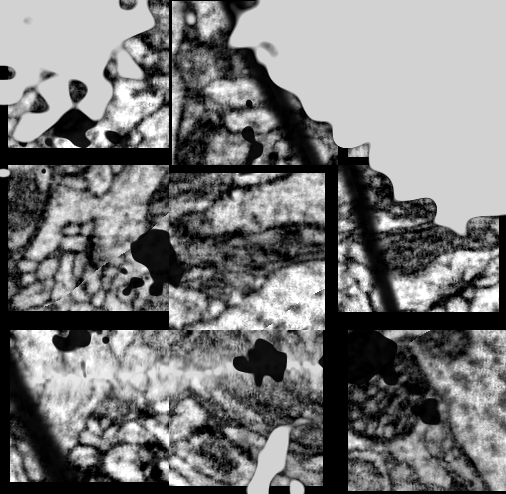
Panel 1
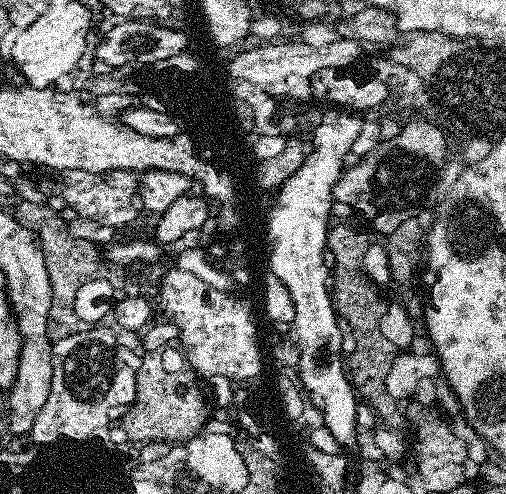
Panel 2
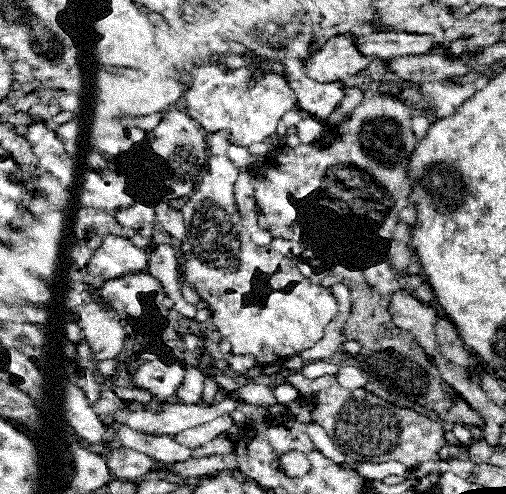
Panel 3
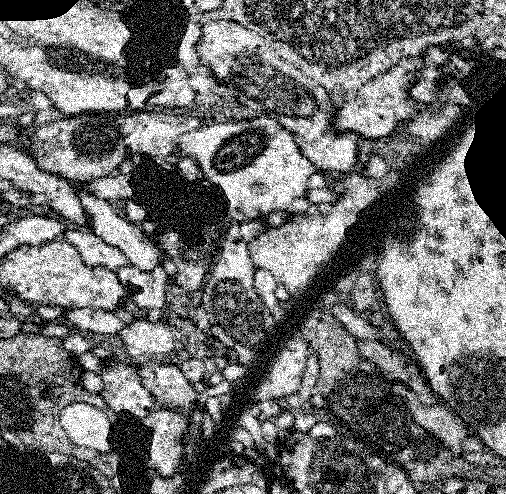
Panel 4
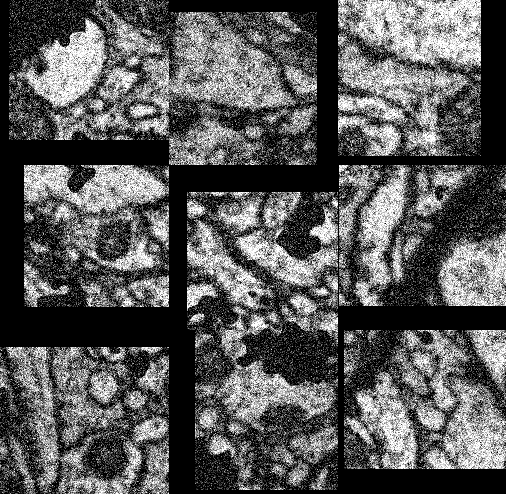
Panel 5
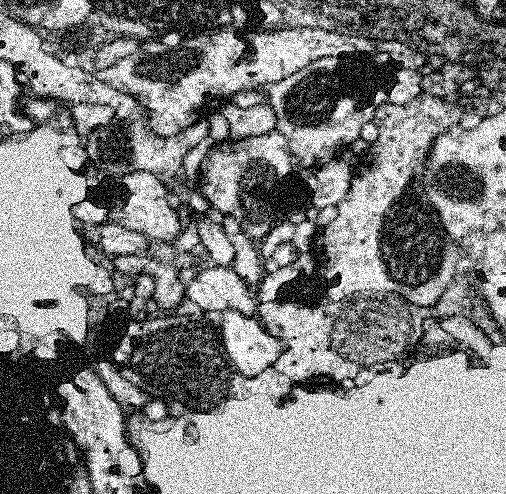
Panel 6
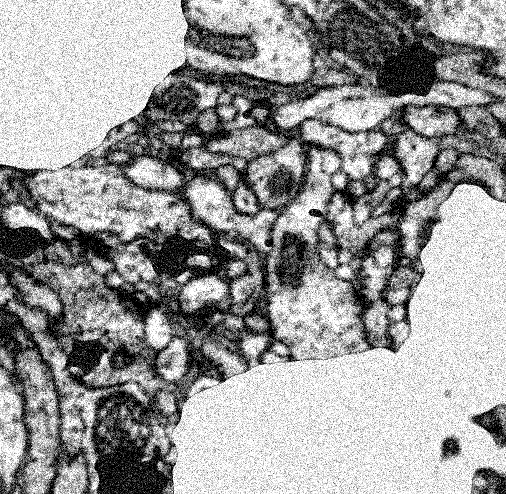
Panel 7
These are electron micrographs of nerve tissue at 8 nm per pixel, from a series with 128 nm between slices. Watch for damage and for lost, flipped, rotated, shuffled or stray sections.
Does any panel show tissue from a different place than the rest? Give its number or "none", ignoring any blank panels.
none

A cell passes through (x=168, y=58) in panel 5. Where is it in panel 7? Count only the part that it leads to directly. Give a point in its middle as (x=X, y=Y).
(x=250, y=144)

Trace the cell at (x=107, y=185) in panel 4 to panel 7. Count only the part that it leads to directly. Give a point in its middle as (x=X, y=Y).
(x=355, y=109)

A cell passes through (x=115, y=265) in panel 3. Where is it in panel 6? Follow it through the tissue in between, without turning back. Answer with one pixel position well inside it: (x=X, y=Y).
(x=219, y=289)

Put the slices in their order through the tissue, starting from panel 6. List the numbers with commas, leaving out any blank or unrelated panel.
6, 1, 4, 3, 7, 2, 5

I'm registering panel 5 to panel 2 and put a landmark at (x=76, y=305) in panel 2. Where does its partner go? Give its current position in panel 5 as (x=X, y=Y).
(x=86, y=392)

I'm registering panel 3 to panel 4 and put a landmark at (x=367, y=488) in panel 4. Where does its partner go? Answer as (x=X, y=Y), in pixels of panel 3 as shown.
(x=400, y=441)

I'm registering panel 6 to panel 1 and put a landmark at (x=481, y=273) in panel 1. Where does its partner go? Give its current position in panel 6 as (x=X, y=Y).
(x=232, y=96)

